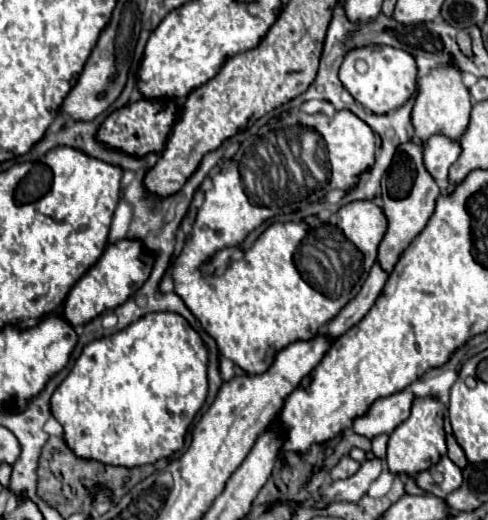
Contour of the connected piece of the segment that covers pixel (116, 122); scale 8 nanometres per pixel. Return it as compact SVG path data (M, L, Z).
M141 99L135 101L131 105L125 105L123 109L113 111L103 125L97 131L97 141L103 143L109 149L117 149L125 155L133 155L133 157L147 157L151 153L161 153L165 147L165 141L169 137L171 125L175 123L177 117L177 107L173 101L161 99L161 101L149 101L149 99Z

